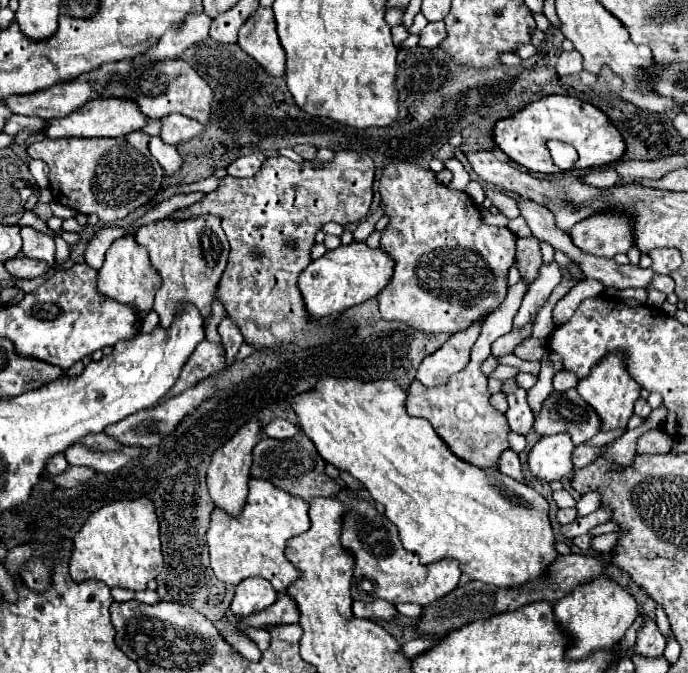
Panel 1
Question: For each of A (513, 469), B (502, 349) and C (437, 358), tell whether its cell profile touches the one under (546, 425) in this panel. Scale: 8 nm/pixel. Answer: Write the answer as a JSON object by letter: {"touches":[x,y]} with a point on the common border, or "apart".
{"A":"apart","B":"apart","C":"apart"}

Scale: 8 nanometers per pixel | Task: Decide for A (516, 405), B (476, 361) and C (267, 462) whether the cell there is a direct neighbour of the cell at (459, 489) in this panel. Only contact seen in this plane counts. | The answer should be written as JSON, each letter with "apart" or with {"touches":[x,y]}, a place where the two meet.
{"A":"apart","B":{"touches":[442,439]},"C":{"touches":[314,444]}}

